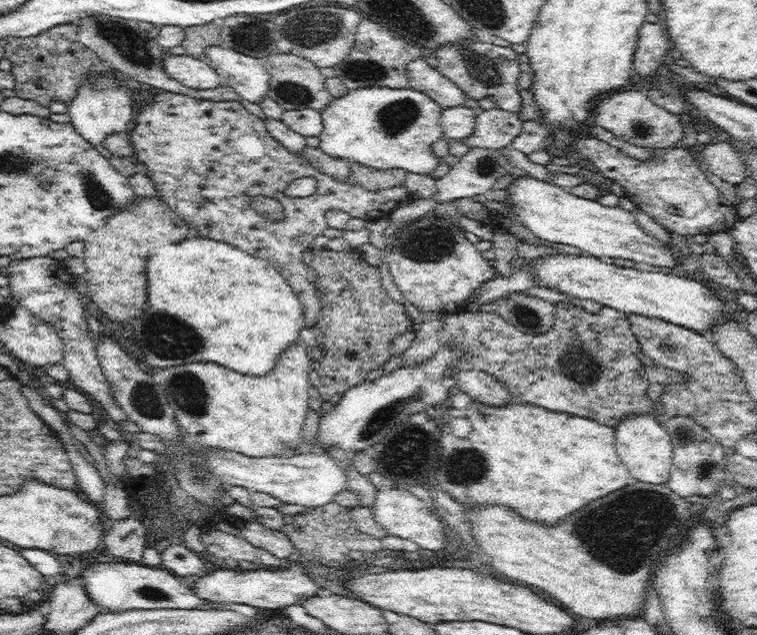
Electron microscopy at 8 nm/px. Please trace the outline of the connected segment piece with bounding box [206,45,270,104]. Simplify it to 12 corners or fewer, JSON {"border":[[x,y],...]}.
{"border":[[222,45],[206,59],[244,100],[258,104],[270,79],[263,60]]}

